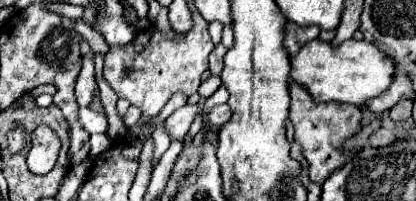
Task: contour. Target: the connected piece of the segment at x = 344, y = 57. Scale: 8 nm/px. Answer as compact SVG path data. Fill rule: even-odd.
M314 39L306 43L294 57L290 57L290 79L302 85L314 103L352 103L364 105L368 99L374 99L392 83L392 59L388 59L376 45L368 41L346 39L342 45L332 47L332 43L324 43Z

